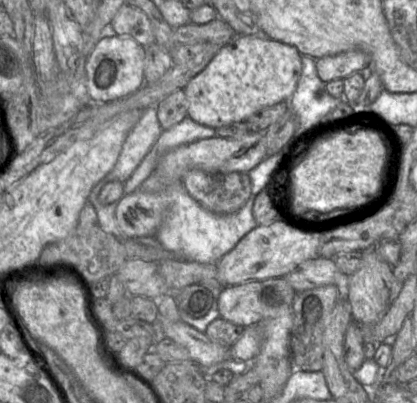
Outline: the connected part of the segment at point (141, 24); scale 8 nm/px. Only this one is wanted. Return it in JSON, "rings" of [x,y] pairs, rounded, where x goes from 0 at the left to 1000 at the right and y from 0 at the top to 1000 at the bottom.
{"rings":[[[300,7],[266,52],[266,72],[281,89],[317,92],[341,114],[374,104],[353,37],[329,17]]]}

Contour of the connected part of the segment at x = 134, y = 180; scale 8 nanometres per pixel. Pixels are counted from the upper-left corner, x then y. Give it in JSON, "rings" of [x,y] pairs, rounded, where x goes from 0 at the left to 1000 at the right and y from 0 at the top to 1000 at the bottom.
{"rings":[[[451,288],[432,305],[391,323],[357,380],[297,454],[297,484],[331,471],[348,444],[372,422],[386,390],[408,372],[513,337],[520,337],[518,320],[477,308]]]}

